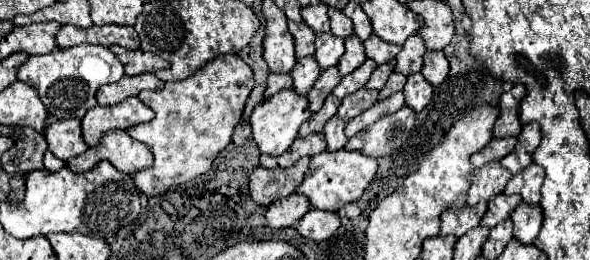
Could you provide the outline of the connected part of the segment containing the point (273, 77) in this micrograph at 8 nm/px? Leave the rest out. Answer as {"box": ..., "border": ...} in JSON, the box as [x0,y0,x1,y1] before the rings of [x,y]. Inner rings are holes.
{"box":[265,73,293,97],"border":[[[271,73],[267,79],[267,89],[265,89],[265,97],[275,95],[281,89],[293,87],[293,79],[289,75],[279,75],[279,73]]]}

